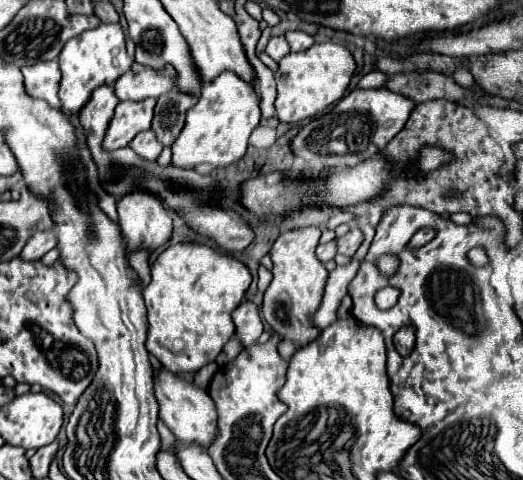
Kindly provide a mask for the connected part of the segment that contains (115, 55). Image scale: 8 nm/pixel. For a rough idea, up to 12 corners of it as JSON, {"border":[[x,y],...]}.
{"border":[[119,23],[69,39],[59,99],[77,113],[131,67]]}

